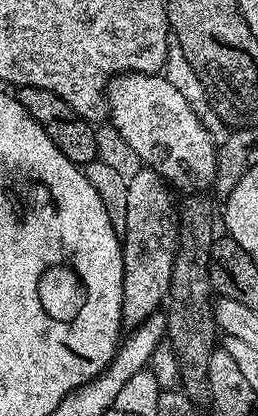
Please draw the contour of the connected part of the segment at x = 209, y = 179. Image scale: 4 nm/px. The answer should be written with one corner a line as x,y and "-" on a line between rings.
119,74
107,87
107,101
111,123
117,129
118,136
133,149
134,156
141,161
138,163
156,170
169,180
185,177
197,192
205,192
212,187
213,181
217,179
218,143
211,140
207,128
203,128
199,116
191,112
191,104
187,104
186,98
176,90
175,84
168,82
161,74

